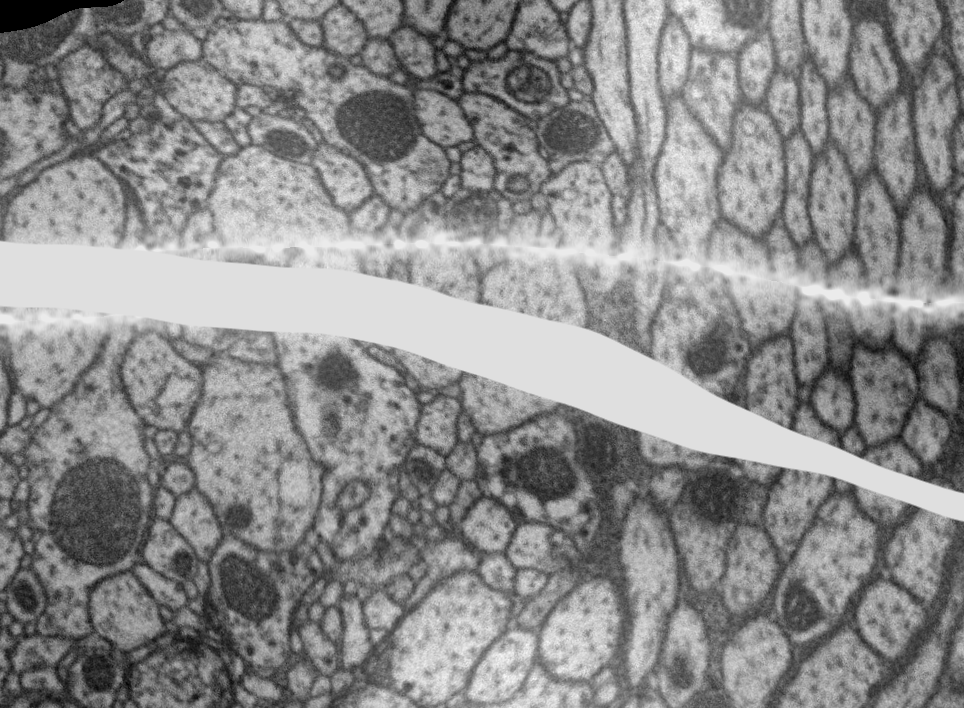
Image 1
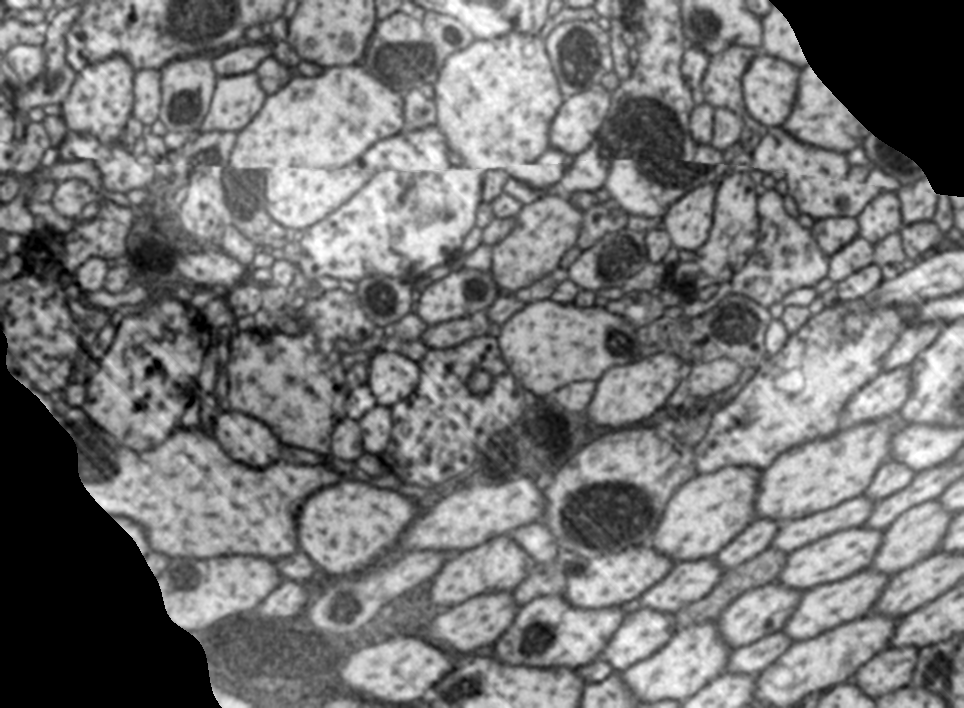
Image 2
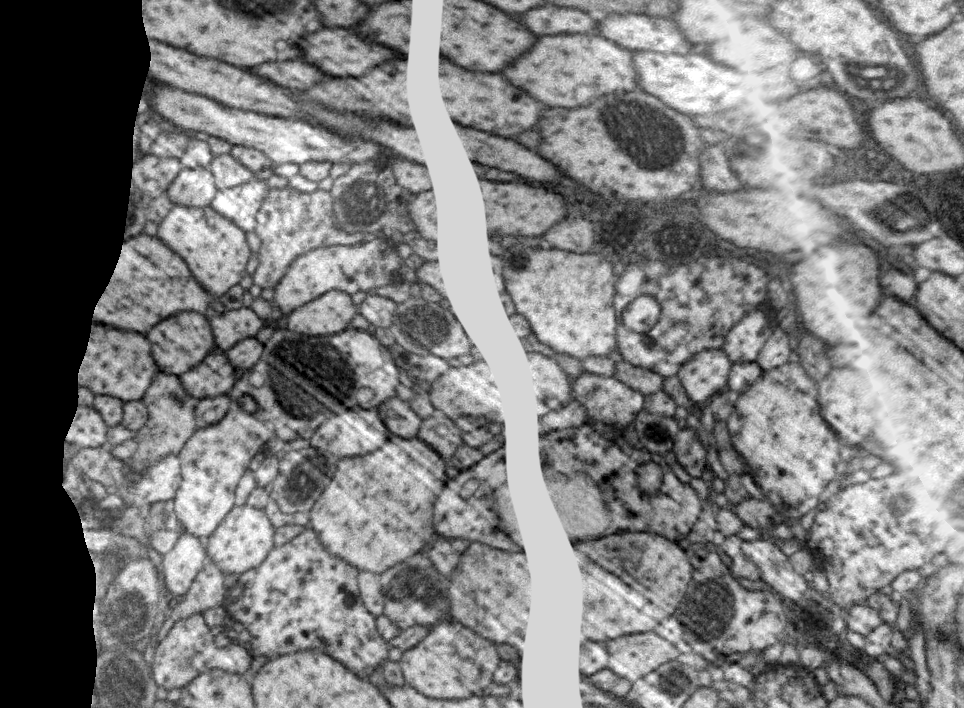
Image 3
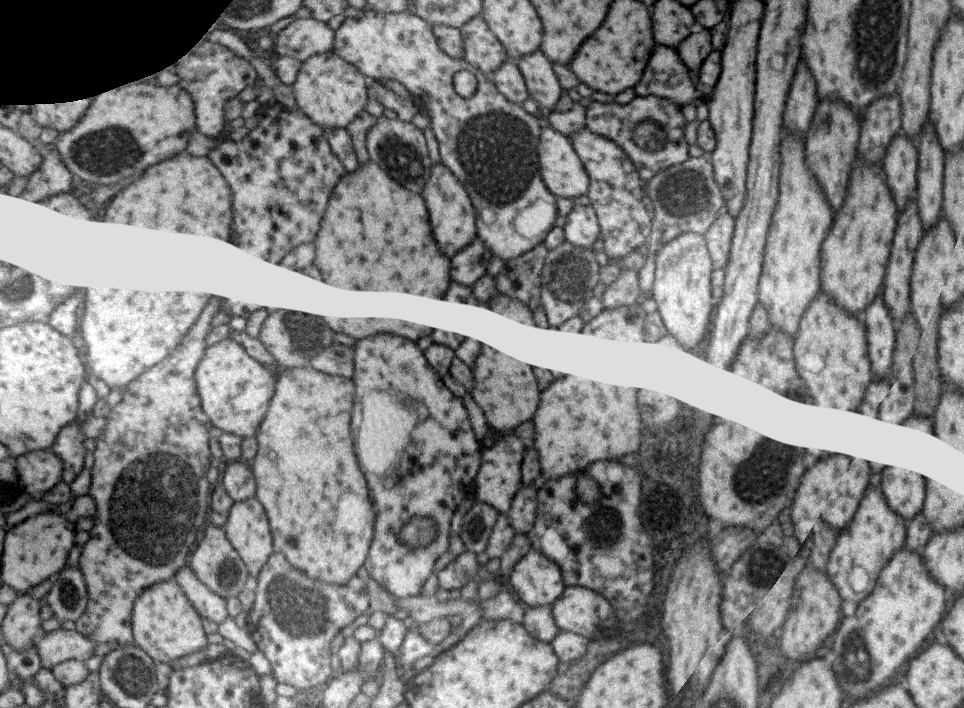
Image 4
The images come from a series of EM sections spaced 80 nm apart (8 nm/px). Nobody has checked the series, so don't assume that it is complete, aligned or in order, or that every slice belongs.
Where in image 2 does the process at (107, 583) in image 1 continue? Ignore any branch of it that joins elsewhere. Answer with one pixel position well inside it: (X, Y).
(100, 106)

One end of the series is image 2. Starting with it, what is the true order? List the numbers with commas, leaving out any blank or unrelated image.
2, 3, 4, 1

